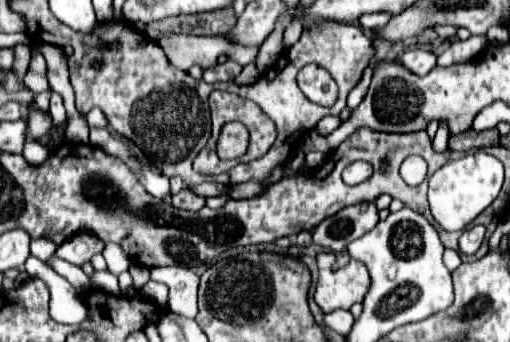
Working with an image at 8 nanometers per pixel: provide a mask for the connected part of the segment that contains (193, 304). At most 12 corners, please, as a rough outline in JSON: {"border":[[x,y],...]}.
{"border":[[183,266],[151,268],[169,306],[195,320],[199,278]]}

